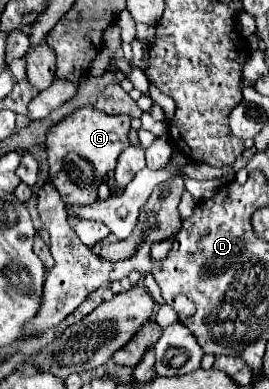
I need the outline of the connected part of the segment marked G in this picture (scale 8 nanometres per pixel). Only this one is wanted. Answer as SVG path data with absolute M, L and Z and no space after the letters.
M82 107L68 117L64 117L58 125L50 127L46 135L48 147L48 165L50 179L56 183L60 197L64 203L76 205L92 205L98 199L98 187L116 167L118 155L124 147L130 145L130 117L128 115L104 115L94 107Z

